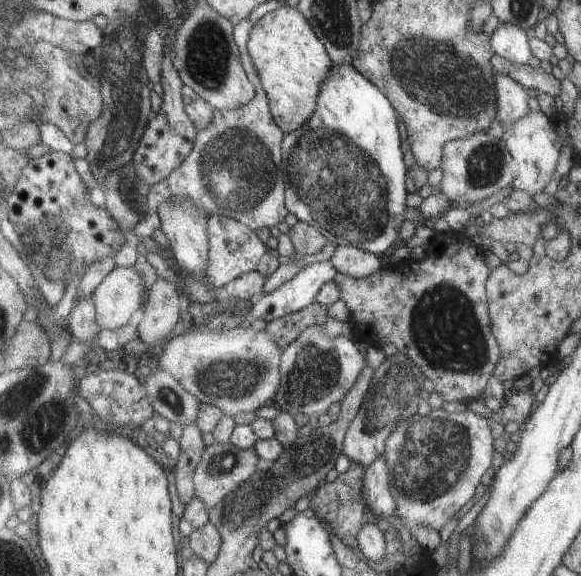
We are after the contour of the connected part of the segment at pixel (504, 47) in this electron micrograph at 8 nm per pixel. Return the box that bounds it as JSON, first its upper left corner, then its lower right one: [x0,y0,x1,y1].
[492,23,535,65]

